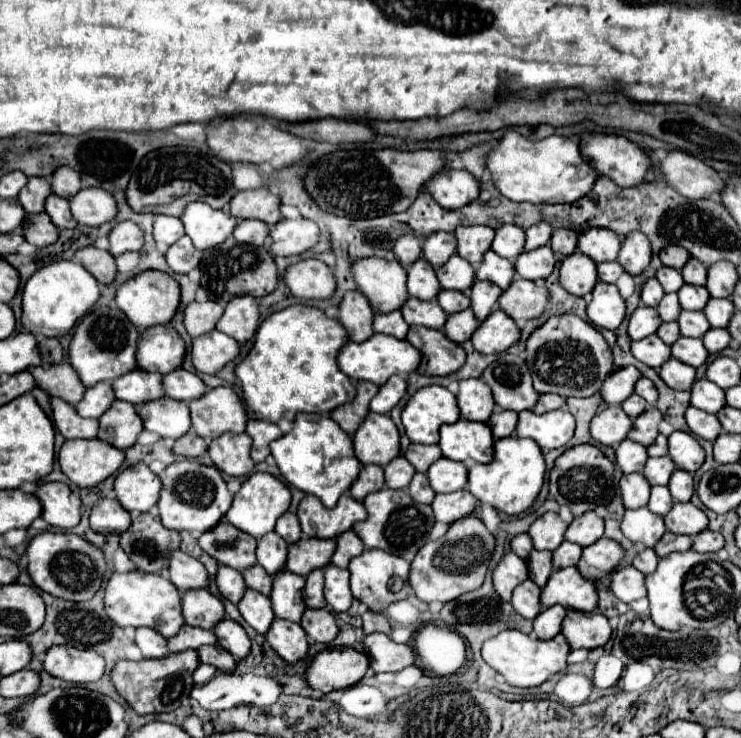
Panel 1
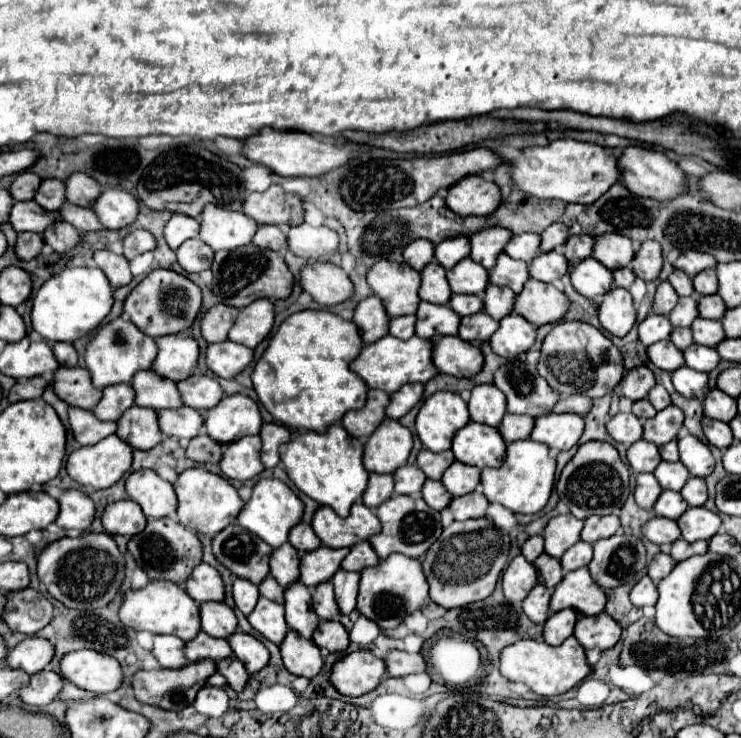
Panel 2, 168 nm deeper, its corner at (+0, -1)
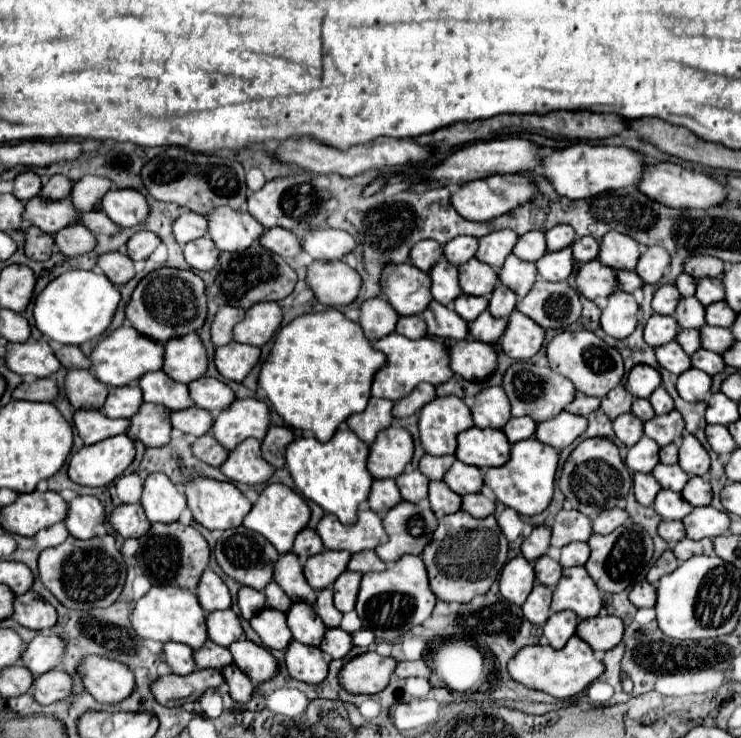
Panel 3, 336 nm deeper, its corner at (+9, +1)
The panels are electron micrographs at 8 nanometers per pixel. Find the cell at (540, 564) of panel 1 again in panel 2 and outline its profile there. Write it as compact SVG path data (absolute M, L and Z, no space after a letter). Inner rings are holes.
M542 553L534 561L534 567L538 569L538 573L540 573L540 577L542 577L542 581L544 581L544 585L548 589L554 589L560 583L560 579L562 579L562 567L560 567L560 561L558 559Z

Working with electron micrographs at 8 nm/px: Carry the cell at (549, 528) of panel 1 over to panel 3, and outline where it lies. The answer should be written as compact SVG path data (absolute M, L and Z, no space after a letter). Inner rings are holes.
M559 511L553 521L553 535L551 545L553 547L565 547L573 541L587 541L593 533L593 523L583 513L571 511Z

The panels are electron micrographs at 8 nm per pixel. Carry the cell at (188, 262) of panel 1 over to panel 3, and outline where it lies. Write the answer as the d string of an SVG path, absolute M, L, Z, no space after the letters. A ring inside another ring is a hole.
M201 237L185 245L185 259L197 271L211 271L219 261L219 249L209 237Z

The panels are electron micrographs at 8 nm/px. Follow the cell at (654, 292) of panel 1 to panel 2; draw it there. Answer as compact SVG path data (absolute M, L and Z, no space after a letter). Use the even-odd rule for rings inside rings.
M662 281L656 289L656 295L654 295L654 313L660 313L660 315L668 315L674 307L674 303L678 301L678 295L676 291L670 287L668 281Z

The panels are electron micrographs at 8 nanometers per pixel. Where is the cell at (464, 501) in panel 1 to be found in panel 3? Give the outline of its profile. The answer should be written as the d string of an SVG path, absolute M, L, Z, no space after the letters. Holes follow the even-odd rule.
M481 493L463 495L463 511L471 513L475 519L485 519L485 517L495 513L495 501L487 499Z

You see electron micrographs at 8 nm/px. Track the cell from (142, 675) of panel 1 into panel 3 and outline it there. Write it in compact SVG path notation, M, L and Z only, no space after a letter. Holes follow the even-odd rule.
M199 669L191 675L167 675L151 685L157 703L165 707L179 707L185 701L199 701L207 689L217 689L225 683L221 671L215 669Z

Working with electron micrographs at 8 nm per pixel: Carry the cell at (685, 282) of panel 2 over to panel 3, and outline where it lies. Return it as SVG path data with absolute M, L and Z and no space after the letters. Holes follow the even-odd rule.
M683 273L679 279L677 279L677 289L681 291L681 295L683 297L691 297L691 295L695 295L695 289L697 289L697 279L695 277L691 277L691 275L687 275L687 273Z

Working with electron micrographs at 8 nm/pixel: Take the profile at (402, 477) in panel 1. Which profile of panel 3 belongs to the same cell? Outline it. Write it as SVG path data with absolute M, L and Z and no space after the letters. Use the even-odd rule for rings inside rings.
M409 471L409 473L403 473L403 477L395 479L395 483L399 485L401 489L401 495L405 501L411 501L411 503L419 503L421 499L427 497L427 491L429 491L429 479L419 471Z

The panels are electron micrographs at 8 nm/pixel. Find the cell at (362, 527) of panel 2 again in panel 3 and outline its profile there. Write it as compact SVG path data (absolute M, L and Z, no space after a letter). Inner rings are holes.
M361 509L357 525L341 525L337 517L325 515L317 527L317 533L327 549L345 549L349 553L375 549L389 539L381 517L371 509Z

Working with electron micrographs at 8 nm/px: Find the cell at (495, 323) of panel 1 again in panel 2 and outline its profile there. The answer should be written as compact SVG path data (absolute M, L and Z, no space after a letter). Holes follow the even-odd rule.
M510 313L500 321L498 331L490 337L488 343L496 355L512 359L518 353L530 349L534 339L536 339L536 329L530 327L530 323L522 319L522 315Z

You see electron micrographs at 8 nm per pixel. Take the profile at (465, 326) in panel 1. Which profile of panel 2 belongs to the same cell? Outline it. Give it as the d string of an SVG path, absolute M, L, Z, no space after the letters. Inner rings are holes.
M480 311L474 315L462 317L458 337L464 341L488 341L496 329L498 329L498 321L490 319L490 315Z

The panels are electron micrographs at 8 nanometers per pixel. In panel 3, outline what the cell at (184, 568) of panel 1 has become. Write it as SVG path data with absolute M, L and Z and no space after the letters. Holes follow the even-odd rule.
M207 569L203 573L203 577L201 577L199 587L197 587L197 597L199 597L201 607L207 613L219 611L219 609L229 609L231 607L231 593L229 593L227 585L211 569Z

